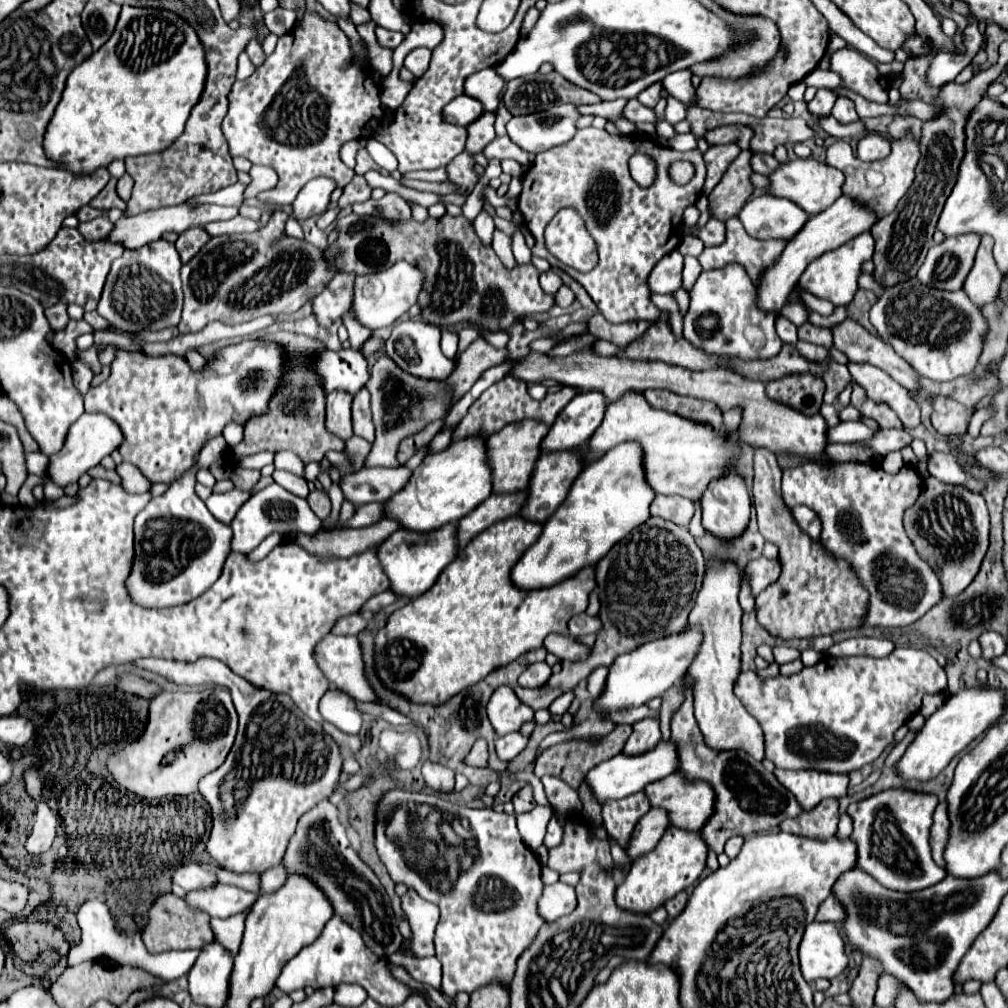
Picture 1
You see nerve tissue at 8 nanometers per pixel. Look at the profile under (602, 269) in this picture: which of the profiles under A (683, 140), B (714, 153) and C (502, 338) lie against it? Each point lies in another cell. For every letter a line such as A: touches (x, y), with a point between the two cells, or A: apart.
A: touches (682, 151)
B: touches (705, 173)
C: apart

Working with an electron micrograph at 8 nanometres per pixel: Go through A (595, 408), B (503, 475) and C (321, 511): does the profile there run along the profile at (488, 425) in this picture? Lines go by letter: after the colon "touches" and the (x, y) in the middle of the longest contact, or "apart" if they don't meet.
A: touches (564, 407)
B: touches (518, 421)
C: apart

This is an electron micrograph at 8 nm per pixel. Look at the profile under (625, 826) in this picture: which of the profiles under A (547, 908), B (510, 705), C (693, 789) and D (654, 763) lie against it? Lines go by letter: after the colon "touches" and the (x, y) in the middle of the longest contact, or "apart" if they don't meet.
A: apart
B: apart
C: touches (648, 798)
D: touches (622, 798)

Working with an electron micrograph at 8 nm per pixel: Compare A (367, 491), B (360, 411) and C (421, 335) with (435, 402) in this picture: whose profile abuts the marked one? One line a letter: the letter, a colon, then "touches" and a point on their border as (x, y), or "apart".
A: touches (381, 466)
B: touches (375, 434)
C: touches (410, 373)

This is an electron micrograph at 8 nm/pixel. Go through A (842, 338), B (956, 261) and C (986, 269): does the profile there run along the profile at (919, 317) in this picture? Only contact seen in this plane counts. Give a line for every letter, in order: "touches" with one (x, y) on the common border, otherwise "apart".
A: touches (898, 354)
B: touches (936, 287)
C: touches (970, 299)

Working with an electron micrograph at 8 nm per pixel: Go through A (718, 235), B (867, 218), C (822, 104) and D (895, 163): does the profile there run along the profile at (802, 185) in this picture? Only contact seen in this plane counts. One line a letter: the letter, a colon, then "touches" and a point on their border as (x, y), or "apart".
A: apart
B: touches (829, 206)
C: apart
D: touches (840, 172)

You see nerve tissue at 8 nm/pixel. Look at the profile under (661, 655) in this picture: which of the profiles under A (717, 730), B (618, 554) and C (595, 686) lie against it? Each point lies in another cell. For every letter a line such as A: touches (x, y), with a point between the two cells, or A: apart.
A: touches (698, 647)
B: touches (648, 641)
C: touches (604, 685)

